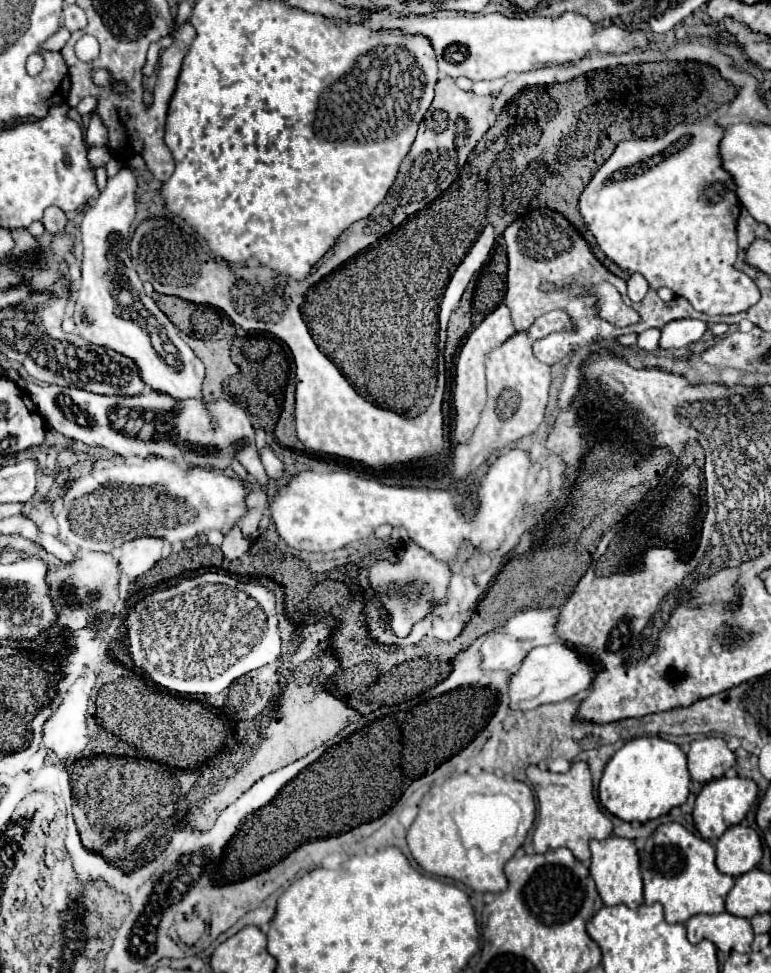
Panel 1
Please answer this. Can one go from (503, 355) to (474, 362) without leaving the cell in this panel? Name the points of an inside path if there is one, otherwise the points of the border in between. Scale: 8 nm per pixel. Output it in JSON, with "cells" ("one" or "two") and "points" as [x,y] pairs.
{"cells":"two","points":[[481,417],[487,402],[485,361],[492,350],[501,346],[506,340],[509,340],[517,333]]}

